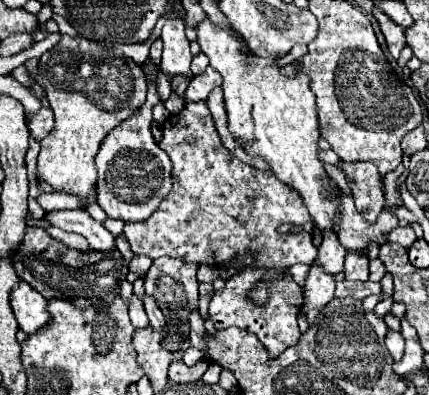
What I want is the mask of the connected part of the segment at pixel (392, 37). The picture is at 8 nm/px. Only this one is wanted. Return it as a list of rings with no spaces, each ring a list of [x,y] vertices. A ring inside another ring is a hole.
[[[374,9],[372,15],[378,19],[378,25],[386,37],[386,43],[388,43],[388,51],[394,59],[400,57],[400,51],[406,47],[404,45],[404,29],[400,25],[396,25],[392,19],[388,19],[380,9]]]

